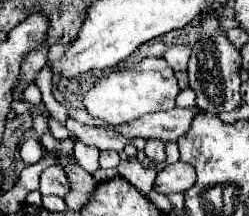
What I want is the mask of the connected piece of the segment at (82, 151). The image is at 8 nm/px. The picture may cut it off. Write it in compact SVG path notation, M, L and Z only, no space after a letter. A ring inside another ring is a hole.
M74 141L74 156L78 164L90 174L99 168L99 150L93 146L87 146L81 141Z

